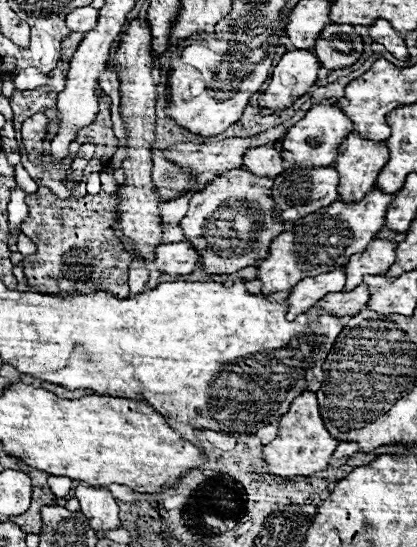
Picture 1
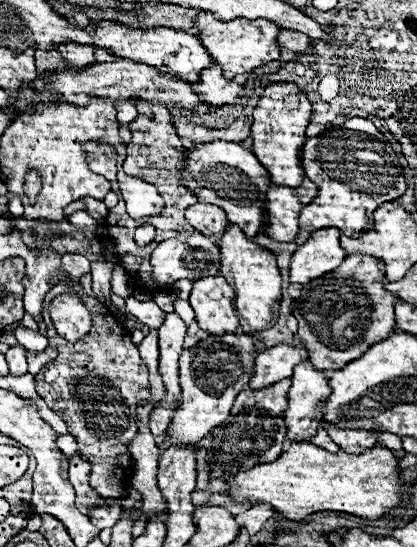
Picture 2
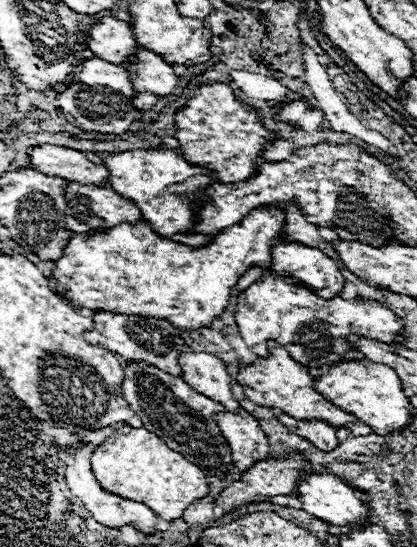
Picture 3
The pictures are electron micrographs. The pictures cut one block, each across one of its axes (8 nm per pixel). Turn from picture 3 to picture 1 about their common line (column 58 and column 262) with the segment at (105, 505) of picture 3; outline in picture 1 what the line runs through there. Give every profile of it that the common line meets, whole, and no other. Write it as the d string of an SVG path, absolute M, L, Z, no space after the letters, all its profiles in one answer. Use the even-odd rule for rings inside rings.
M304 392L292 402L290 410L280 418L278 436L268 446L264 446L262 458L268 464L268 474L280 476L284 480L294 480L296 476L312 476L312 472L324 470L338 444L340 442L334 440L322 424L316 394Z

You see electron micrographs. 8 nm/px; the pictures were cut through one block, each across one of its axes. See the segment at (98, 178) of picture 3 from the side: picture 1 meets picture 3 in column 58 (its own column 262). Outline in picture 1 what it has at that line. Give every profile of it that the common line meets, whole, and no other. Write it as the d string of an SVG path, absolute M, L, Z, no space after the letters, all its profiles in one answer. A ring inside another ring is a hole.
M258 146L258 148L248 148L248 152L244 154L242 166L244 170L256 176L274 178L280 172L284 172L286 162L280 158L280 152L274 150L272 146Z

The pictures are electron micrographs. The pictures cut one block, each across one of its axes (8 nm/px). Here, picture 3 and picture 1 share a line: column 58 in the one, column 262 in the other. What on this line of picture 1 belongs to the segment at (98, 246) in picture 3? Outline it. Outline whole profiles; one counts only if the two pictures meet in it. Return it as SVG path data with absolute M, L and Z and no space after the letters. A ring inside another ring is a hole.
M372 190L360 202L340 202L336 200L328 208L308 214L294 222L292 230L280 232L268 248L268 256L258 262L258 280L262 282L262 294L270 296L276 292L292 290L304 276L318 276L320 272L332 272L332 268L342 268L348 258L356 252L362 252L376 232L384 226L386 208L392 202L394 194L382 194Z

